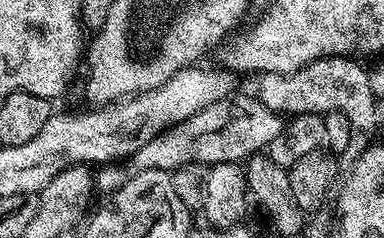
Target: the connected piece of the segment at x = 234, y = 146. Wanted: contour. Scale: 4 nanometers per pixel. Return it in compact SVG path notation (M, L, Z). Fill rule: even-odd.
M231 94L222 100L212 102L204 106L204 110L189 116L184 122L159 132L156 138L152 138L152 142L140 146L140 150L136 150L134 155L129 157L129 170L122 168L126 166L119 166L114 162L99 167L96 172L97 191L113 194L135 172L160 170L171 173L175 168L189 164L199 166L236 164L269 149L272 138L280 134L284 123L283 117L279 113L268 110L268 106L258 101L257 95L238 95Z

